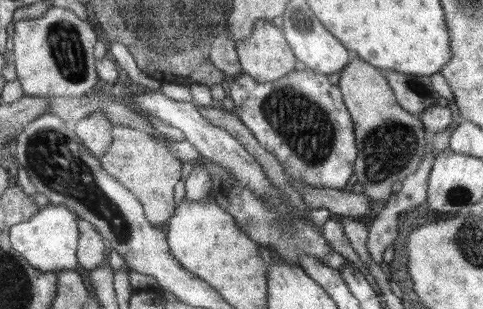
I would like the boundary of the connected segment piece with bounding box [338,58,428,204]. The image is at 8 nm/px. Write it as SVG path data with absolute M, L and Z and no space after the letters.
M364 59L349 61L340 72L338 86L354 124L357 157L353 173L366 196L384 204L392 194L392 184L418 170L427 154L428 133L417 116L397 103L392 87L380 69Z

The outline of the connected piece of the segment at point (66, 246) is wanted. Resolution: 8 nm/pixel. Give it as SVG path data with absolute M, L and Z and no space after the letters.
M50 203L28 222L22 222L12 227L11 240L14 247L16 247L34 267L45 273L60 272L64 269L74 270L80 266L80 218L81 216L68 205L54 205Z

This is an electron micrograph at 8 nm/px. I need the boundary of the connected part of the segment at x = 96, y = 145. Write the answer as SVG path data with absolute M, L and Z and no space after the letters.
M98 109L94 114L74 125L84 144L92 149L92 153L97 158L102 159L115 139L115 124L108 117L108 113L104 109Z

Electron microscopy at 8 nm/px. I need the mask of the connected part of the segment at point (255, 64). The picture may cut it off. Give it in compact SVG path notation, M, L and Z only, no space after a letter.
M258 20L254 23L252 35L235 42L235 49L240 60L241 72L251 76L256 82L265 83L286 76L295 68L296 56L288 44L281 28L271 21Z

